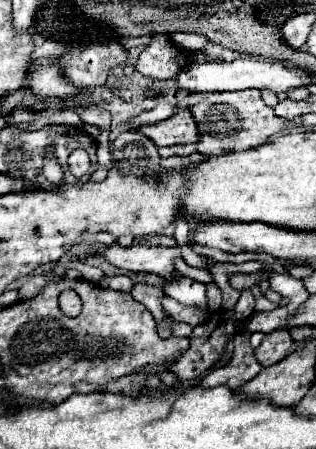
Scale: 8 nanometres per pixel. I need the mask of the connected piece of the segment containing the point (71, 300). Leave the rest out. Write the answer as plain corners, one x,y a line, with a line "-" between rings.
62,292
60,294
60,308
68,316
78,316
82,304
80,304
80,298
78,296
70,296
70,292

